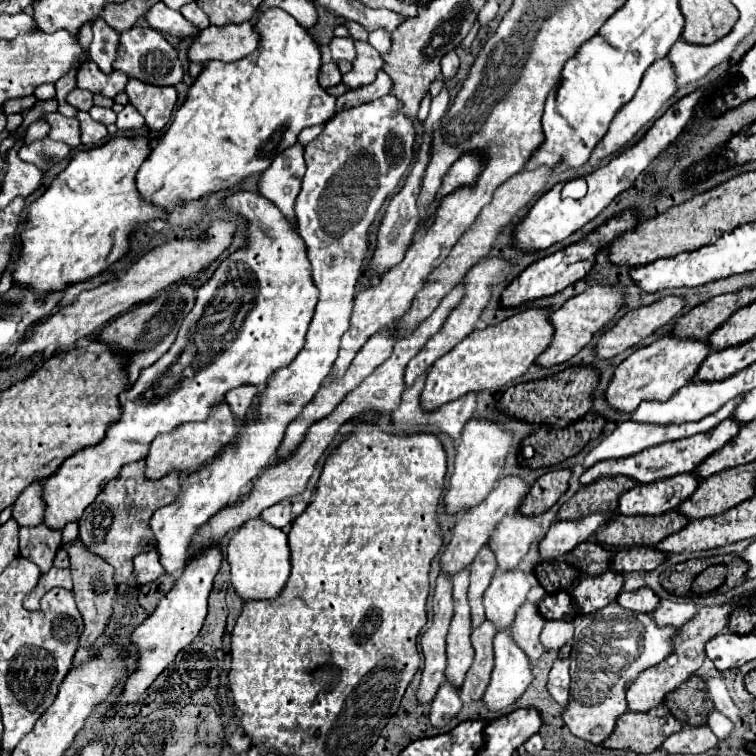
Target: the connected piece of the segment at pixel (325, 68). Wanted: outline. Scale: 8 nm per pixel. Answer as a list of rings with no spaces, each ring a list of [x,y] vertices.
[[[334,61],[320,67],[320,85],[324,89],[328,89],[332,85],[338,85],[340,81],[342,81],[342,73],[338,71],[338,65]]]

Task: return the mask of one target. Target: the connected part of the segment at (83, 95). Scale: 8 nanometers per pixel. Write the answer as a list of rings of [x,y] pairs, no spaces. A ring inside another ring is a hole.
[[[74,89],[68,93],[68,103],[72,107],[76,107],[78,111],[90,111],[90,107],[94,105],[92,103],[92,93],[90,91],[84,91],[84,89]]]

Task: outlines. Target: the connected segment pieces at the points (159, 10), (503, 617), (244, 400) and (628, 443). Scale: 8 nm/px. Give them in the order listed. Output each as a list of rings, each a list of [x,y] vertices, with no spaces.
[[[162,1],[156,3],[156,7],[152,7],[152,11],[148,11],[146,21],[152,29],[180,37],[180,39],[182,37],[198,37],[198,29],[190,21],[186,21],[180,11],[168,9]]]
[[[496,571],[490,587],[484,591],[486,619],[502,631],[512,625],[516,611],[526,601],[532,583],[522,571]]]
[[[240,387],[240,389],[232,389],[228,395],[226,395],[226,401],[232,409],[232,413],[236,417],[244,417],[250,407],[254,405],[256,397],[258,397],[258,387]]]
[[[732,399],[732,403],[726,403],[724,407],[720,407],[720,411],[716,411],[716,415],[708,415],[708,419],[700,419],[700,423],[680,423],[680,425],[672,425],[672,427],[648,427],[646,423],[632,423],[632,421],[624,421],[620,423],[602,443],[598,443],[594,449],[588,451],[588,455],[584,457],[584,469],[592,467],[594,463],[598,461],[606,461],[606,459],[622,459],[622,457],[630,457],[630,455],[636,455],[648,447],[654,447],[654,445],[660,445],[664,441],[678,441],[678,439],[686,439],[686,437],[692,437],[696,433],[706,433],[710,429],[714,429],[720,421],[728,419],[734,411],[734,405],[736,401],[740,399]]]

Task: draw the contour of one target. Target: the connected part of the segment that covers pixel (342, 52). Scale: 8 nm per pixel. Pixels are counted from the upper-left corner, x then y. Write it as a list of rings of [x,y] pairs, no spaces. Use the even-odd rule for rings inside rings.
[[[342,37],[342,39],[332,39],[330,41],[330,51],[332,51],[332,59],[340,61],[354,61],[356,57],[356,49],[354,49],[354,39],[352,37]]]

